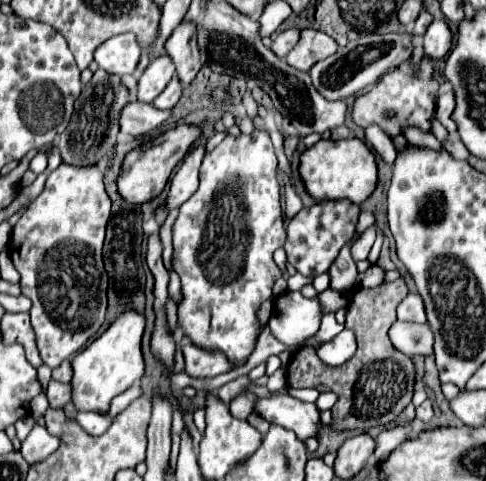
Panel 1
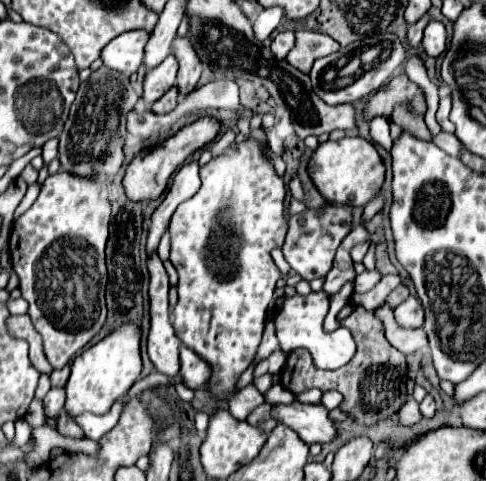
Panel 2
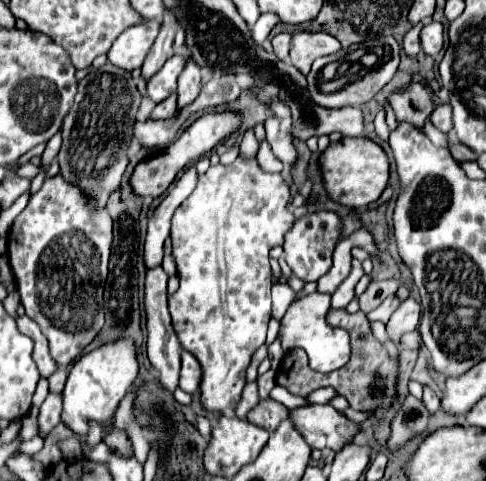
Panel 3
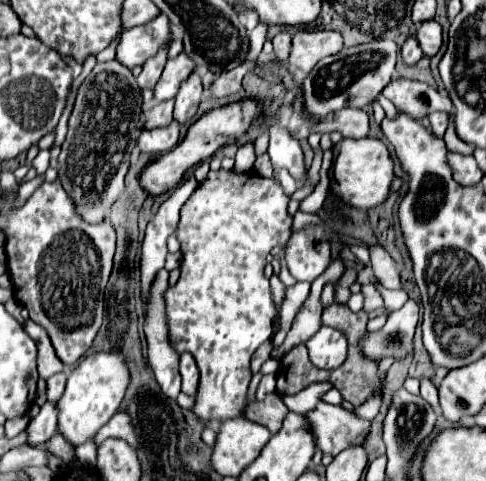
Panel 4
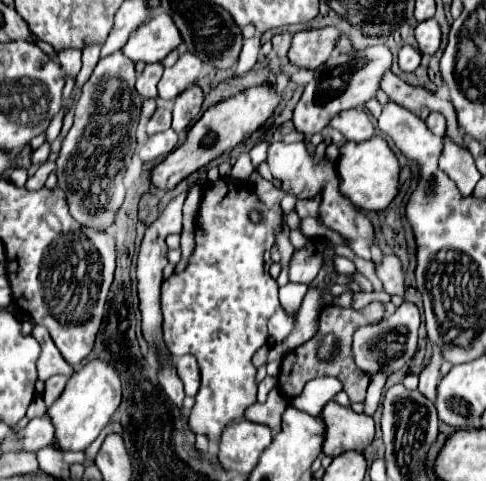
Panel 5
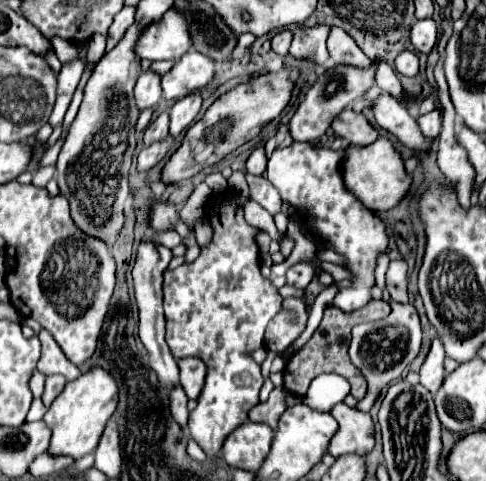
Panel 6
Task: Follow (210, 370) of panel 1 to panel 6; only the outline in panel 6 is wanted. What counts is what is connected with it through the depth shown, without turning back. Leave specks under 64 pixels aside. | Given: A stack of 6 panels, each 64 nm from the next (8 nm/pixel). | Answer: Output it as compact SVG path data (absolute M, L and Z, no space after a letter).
M180 358L178 368L180 368L180 384L186 396L196 400L204 388L204 372L206 372L204 362L196 358Z

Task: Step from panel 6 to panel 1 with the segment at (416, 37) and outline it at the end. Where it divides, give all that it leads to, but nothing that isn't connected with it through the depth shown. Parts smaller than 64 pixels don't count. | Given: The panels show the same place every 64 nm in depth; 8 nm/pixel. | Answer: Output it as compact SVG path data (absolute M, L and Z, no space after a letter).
M434 20L424 34L424 52L432 60L440 60L450 52L452 32L444 20Z

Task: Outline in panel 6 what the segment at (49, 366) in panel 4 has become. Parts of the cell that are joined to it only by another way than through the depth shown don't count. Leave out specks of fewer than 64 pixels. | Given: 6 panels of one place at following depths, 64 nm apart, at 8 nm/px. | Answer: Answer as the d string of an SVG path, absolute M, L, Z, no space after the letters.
M44 328L38 332L38 338L42 342L42 356L38 360L38 372L44 376L50 374L62 374L66 376L66 380L74 380L80 370L78 366L74 366L64 352L60 352L60 346L56 344L56 340L50 336L50 332L46 332Z

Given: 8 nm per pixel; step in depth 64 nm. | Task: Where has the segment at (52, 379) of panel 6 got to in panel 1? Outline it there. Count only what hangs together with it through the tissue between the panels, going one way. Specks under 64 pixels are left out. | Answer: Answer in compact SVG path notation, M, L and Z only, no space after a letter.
M64 360L58 368L54 368L52 378L60 380L60 382L70 382L72 380L72 364L70 364L70 360Z

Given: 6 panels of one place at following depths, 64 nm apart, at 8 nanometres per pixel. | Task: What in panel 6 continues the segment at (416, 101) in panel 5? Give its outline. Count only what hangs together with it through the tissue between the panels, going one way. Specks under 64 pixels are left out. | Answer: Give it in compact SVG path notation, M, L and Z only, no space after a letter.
M381 62L376 69L375 83L384 92L402 100L402 84L400 84L393 68L386 62Z

